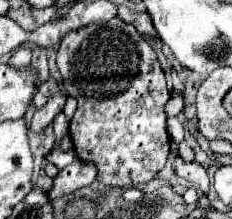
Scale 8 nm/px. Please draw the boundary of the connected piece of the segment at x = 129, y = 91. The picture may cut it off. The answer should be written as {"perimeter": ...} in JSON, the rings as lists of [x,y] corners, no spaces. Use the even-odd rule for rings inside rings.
{"perimeter":[[[121,19],[85,25],[63,37],[57,53],[57,67],[61,71],[65,89],[79,101],[79,107],[69,123],[69,133],[77,157],[95,165],[97,181],[103,185],[131,187],[151,181],[167,163],[171,139],[167,135],[167,117],[163,111],[165,103],[169,101],[169,89],[149,41],[145,41],[145,37],[137,33],[133,25]]]}

